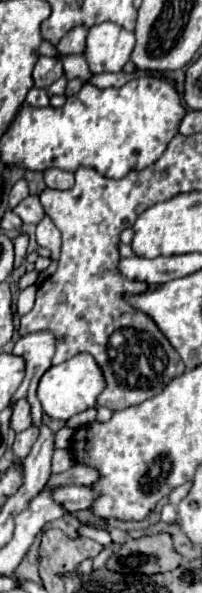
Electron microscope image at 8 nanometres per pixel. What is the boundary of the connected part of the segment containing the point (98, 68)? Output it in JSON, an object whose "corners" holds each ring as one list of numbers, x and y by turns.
{"corners":[[106,21,90,27,84,57,92,73,120,73,130,61,134,45,134,33]]}

